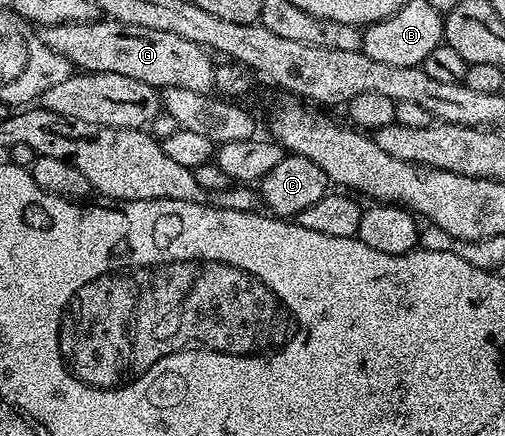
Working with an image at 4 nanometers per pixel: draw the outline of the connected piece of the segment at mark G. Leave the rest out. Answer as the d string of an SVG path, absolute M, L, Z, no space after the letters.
M93 18L77 24L46 24L39 29L39 34L52 52L64 56L81 73L126 74L126 78L138 78L138 82L146 82L146 86L154 86L158 90L177 88L195 92L213 91L214 60L208 57L211 56L209 49L198 42L181 38L179 34L166 34L166 30L149 30L147 26L130 26L111 18Z

